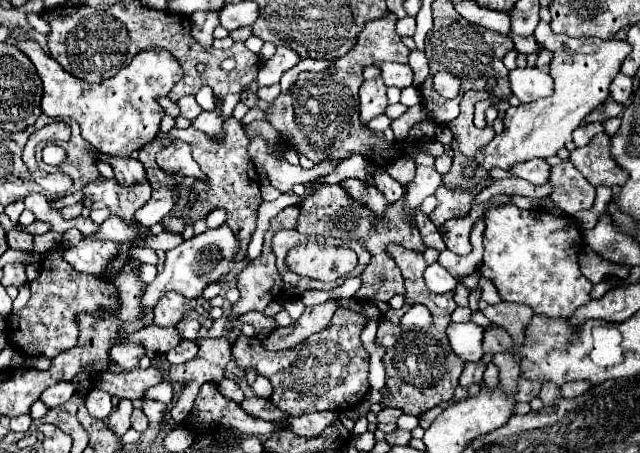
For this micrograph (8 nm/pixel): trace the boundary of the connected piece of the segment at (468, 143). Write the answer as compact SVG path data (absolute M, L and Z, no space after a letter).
M468 90L462 96L460 116L446 124L454 134L454 140L452 140L454 164L452 164L452 170L444 176L444 184L446 184L446 188L452 188L452 190L454 190L454 186L458 186L458 170L462 170L462 166L470 166L470 162L474 162L476 150L486 146L486 142L490 142L494 138L494 134L496 134L492 126L486 126L486 128L476 128L474 126L474 122L472 122L474 104L478 100L492 102L494 96L490 92Z

